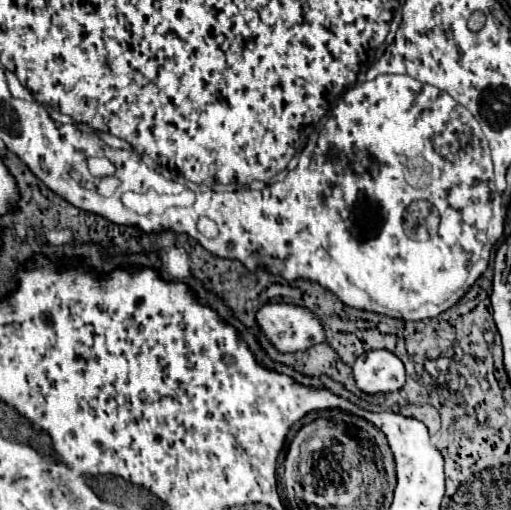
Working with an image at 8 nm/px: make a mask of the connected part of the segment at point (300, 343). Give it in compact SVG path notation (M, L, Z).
M284 302L264 304L256 318L268 340L280 352L308 350L310 346L324 342L322 320L304 306Z

